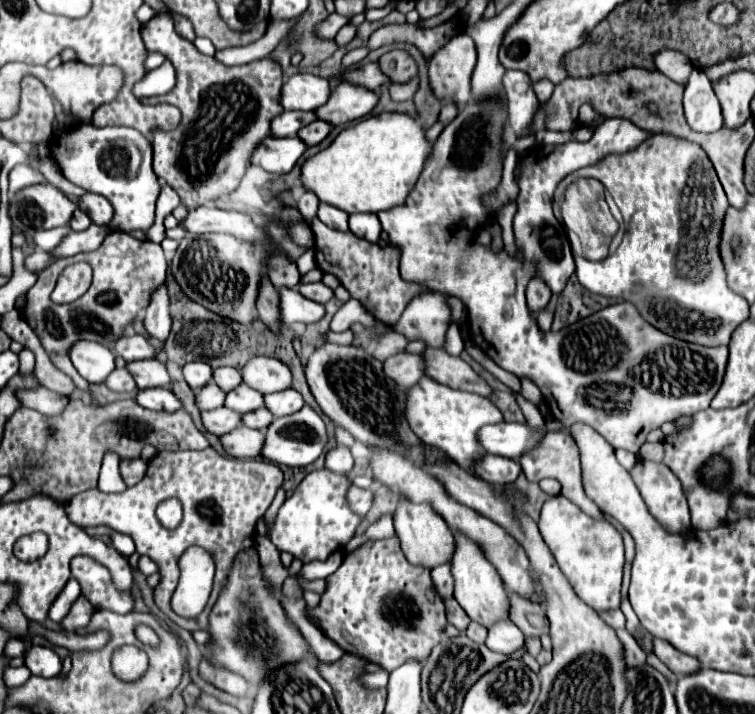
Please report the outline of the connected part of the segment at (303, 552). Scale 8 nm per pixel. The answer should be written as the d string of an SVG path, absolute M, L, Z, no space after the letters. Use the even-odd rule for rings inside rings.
M330 470L310 472L298 484L294 494L284 502L284 506L276 516L276 522L270 532L270 538L276 544L276 548L282 552L290 552L302 562L324 560L334 550L344 548L362 520L362 516L356 516L346 504L348 484L350 480L346 476L334 474Z

